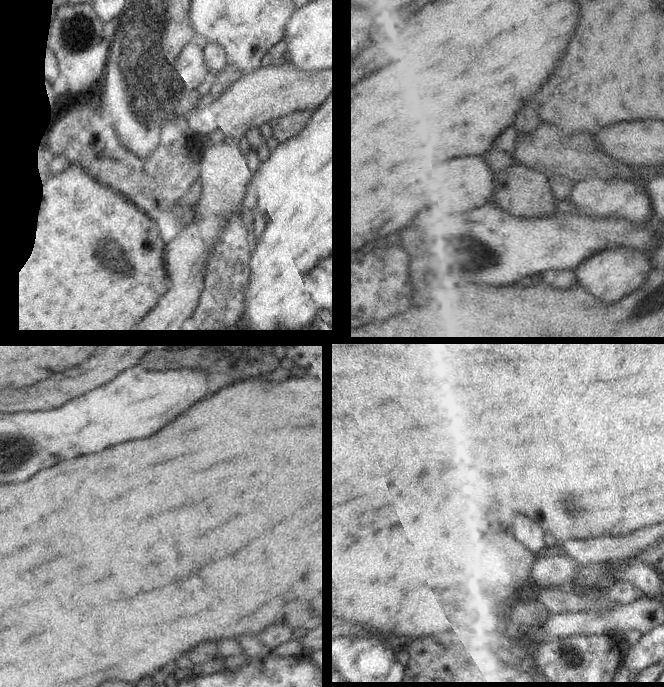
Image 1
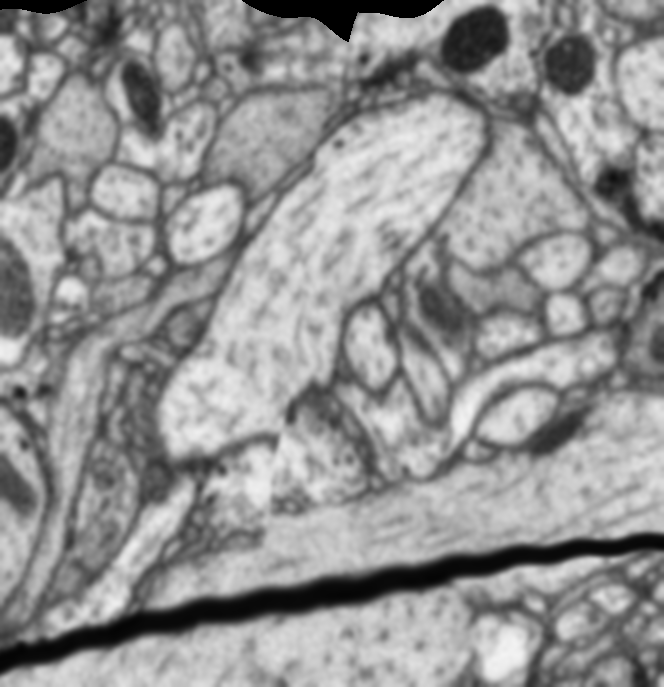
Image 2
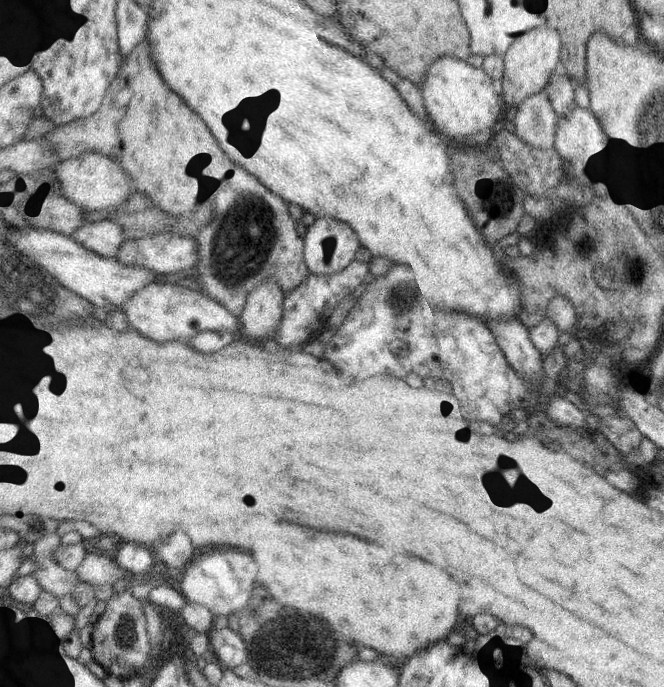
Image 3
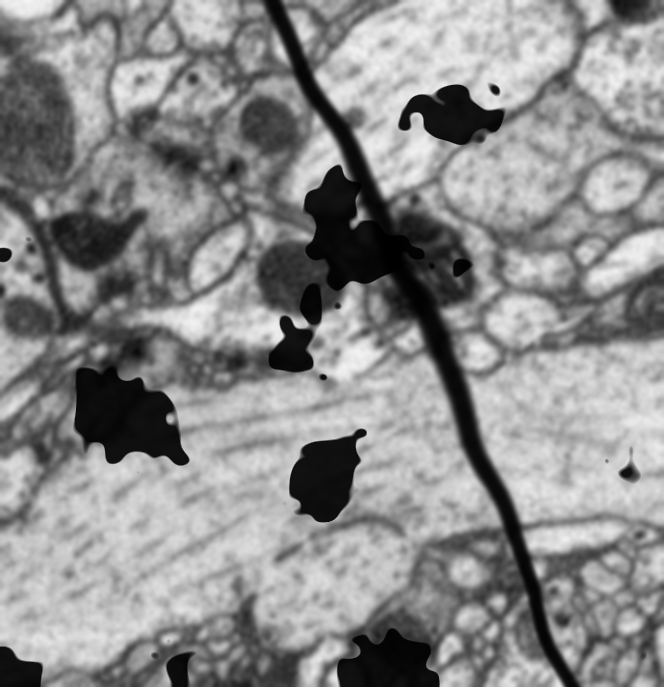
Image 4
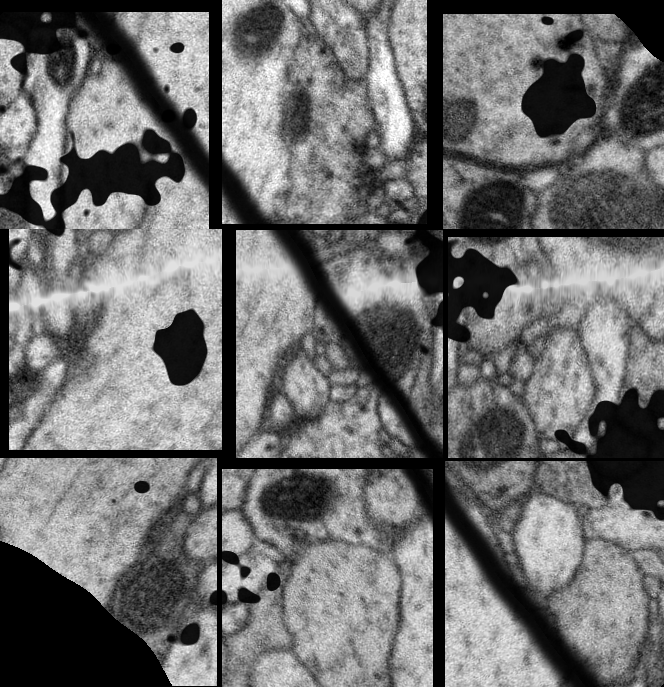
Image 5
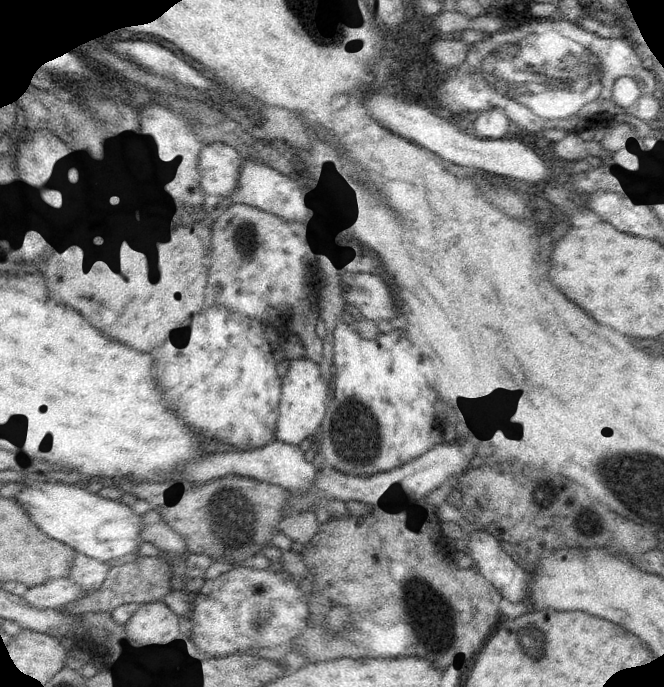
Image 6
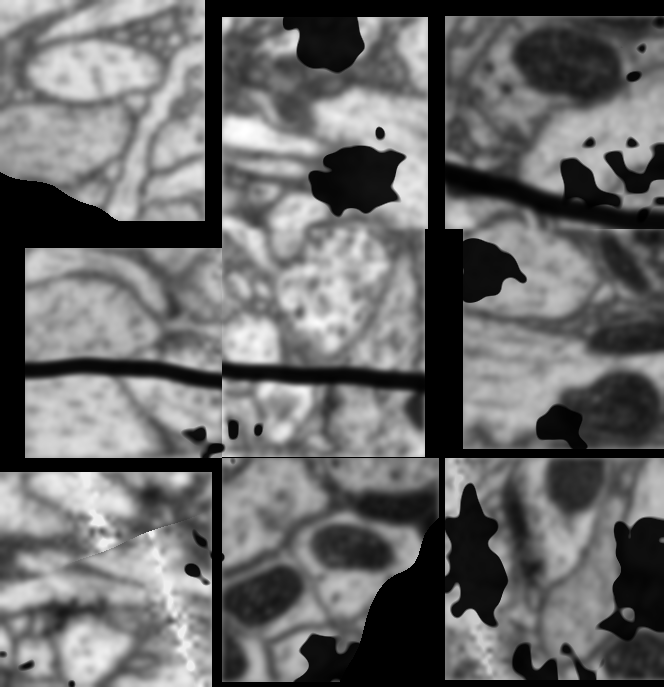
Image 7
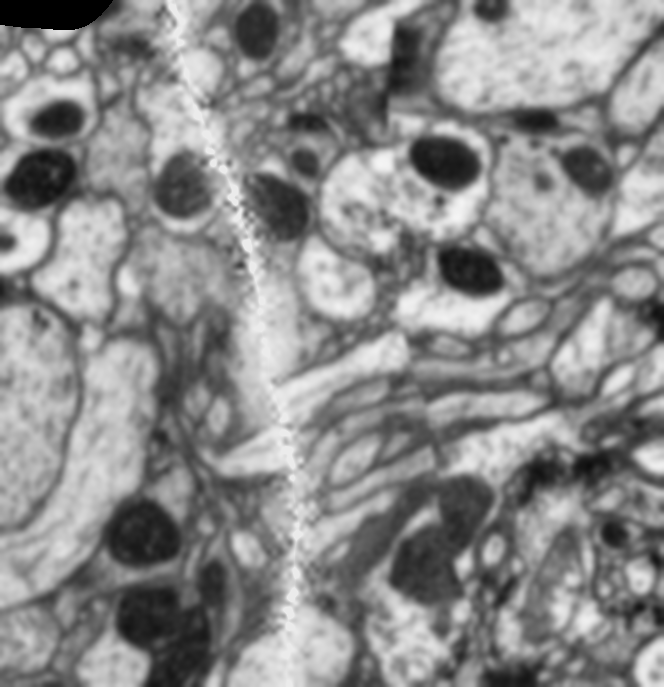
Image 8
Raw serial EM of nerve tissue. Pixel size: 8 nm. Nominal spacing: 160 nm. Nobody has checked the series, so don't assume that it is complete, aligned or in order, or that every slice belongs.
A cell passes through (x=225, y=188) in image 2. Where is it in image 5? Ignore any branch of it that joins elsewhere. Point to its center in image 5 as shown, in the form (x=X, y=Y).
(x=549, y=541)

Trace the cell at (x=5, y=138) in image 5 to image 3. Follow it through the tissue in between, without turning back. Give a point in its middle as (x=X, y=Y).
(x=365, y=681)

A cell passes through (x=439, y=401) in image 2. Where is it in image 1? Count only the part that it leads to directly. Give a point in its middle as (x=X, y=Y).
(x=522, y=191)

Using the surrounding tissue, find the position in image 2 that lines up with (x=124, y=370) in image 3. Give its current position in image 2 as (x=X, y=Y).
(x=596, y=451)

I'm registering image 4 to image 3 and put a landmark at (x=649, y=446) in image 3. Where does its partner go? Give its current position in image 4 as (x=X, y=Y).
(x=48, y=389)

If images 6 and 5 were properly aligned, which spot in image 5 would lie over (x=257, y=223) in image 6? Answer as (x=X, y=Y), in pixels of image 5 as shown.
(x=255, y=499)

